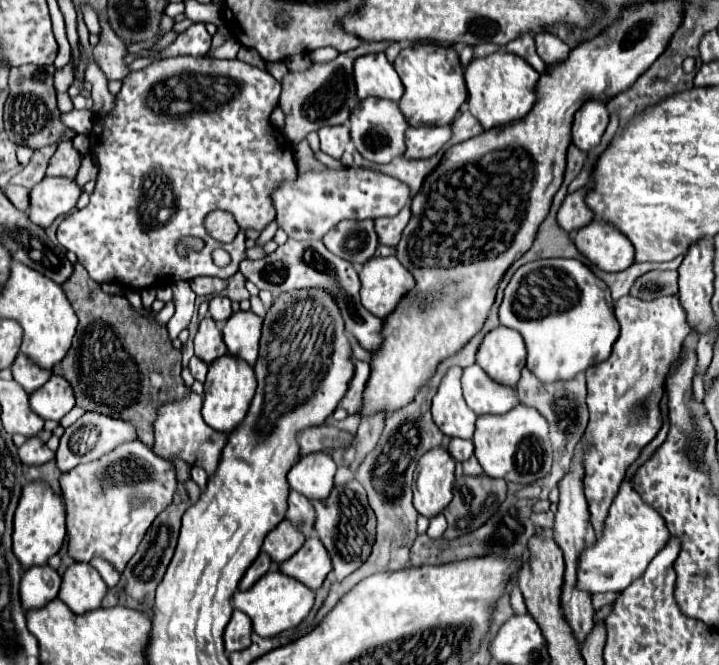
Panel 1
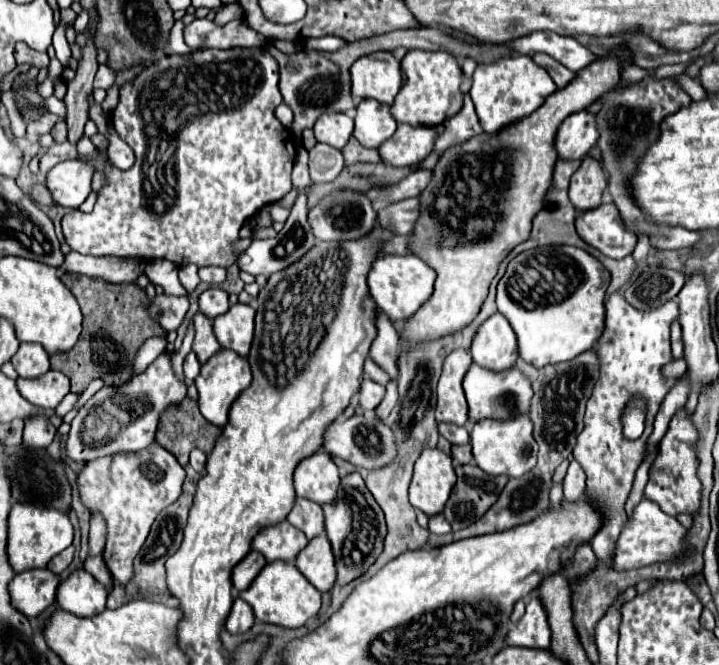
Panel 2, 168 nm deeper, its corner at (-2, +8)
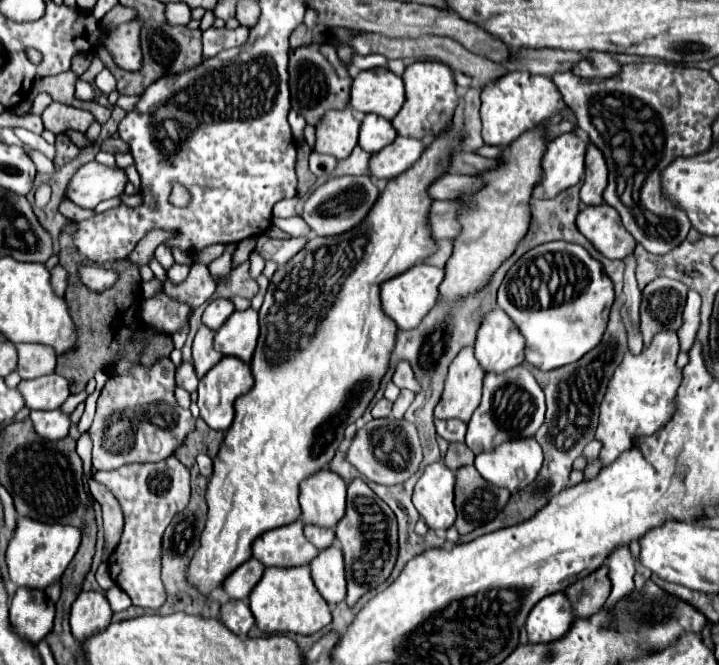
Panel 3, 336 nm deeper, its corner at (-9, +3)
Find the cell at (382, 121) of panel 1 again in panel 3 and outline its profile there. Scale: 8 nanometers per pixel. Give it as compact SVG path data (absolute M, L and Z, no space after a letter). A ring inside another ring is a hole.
M374 113L366 115L360 127L360 141L358 145L368 153L378 153L382 147L390 145L396 139L396 129L384 117L376 117Z

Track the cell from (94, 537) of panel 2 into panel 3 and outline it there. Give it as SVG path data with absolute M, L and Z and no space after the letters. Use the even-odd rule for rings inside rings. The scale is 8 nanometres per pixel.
M83 433L76 443L76 452L83 461L84 481L88 483L92 479L91 464L92 441L88 433Z

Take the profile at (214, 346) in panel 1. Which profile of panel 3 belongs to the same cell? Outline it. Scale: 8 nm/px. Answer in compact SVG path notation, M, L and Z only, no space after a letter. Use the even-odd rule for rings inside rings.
M202 325L192 343L192 361L198 377L204 377L224 357L222 353L216 353L216 349L212 349L212 341L214 341L214 331Z

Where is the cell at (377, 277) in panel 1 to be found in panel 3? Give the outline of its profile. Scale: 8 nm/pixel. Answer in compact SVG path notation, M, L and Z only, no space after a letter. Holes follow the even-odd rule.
M418 263L410 267L406 273L400 273L382 283L382 309L384 313L398 325L398 329L414 329L422 317L436 305L438 299L438 285L444 279L444 269L432 267L426 263Z

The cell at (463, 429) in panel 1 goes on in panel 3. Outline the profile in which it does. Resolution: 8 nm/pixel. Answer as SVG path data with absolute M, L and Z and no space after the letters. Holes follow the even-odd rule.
M464 347L450 363L444 393L436 405L436 419L460 419L470 421L474 409L482 397L484 371L474 357L472 347Z

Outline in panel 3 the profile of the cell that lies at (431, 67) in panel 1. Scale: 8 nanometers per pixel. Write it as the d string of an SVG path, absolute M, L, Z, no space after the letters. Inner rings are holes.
M416 61L406 67L402 79L406 85L406 101L398 115L392 119L392 125L398 135L416 139L440 135L444 127L448 127L448 123L452 121L454 111L458 107L454 71L448 65L440 65L440 61Z

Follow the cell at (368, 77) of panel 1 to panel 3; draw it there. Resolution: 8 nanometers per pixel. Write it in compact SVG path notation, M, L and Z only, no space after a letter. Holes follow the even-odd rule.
M376 67L376 69L368 69L368 71L360 71L354 77L352 83L352 97L350 97L350 105L362 113L376 113L384 119L392 119L400 107L404 103L404 81L402 77L394 75L388 67Z

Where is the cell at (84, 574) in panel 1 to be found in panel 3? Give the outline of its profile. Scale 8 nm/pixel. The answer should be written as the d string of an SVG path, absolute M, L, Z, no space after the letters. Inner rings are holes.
M80 591L80 597L72 603L70 627L76 639L90 637L104 631L112 621L112 609L104 593L100 591Z

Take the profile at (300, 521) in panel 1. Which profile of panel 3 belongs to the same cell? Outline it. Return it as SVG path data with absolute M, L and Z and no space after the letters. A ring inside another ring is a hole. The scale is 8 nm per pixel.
M304 525L304 535L320 551L330 547L334 541L334 531L332 529L318 529L318 525Z

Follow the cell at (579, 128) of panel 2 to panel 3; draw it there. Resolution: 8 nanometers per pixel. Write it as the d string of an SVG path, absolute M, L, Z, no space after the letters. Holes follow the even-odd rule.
M564 133L558 135L548 143L548 149L544 153L544 175L542 181L536 185L532 197L554 197L562 189L568 189L580 181L584 175L584 157L586 157L588 141L582 139L578 133Z

